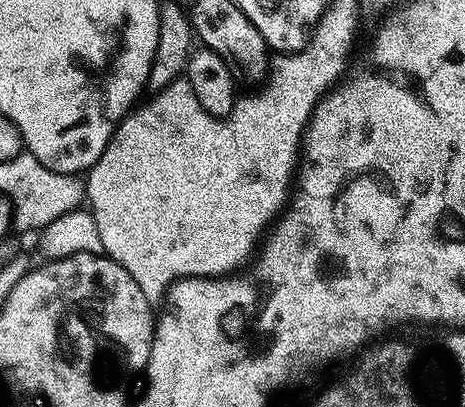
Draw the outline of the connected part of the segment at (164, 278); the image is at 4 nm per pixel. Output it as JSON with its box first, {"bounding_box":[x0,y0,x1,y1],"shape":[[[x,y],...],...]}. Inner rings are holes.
{"bounding_box":[85,54,344,301],"shape":[[[279,54],[274,57],[273,67],[262,85],[263,93],[260,96],[247,96],[244,100],[242,97],[238,101],[237,110],[232,110],[226,118],[208,115],[201,106],[201,102],[197,102],[186,78],[180,78],[169,82],[164,89],[154,93],[150,97],[152,100],[144,108],[136,107],[120,120],[119,125],[115,127],[115,133],[111,136],[111,141],[105,146],[101,158],[97,158],[97,162],[86,173],[85,200],[88,205],[91,203],[89,211],[97,224],[98,233],[101,234],[101,246],[104,253],[112,260],[116,260],[127,271],[129,278],[133,278],[133,282],[137,282],[137,286],[141,286],[141,294],[145,294],[147,300],[162,301],[166,297],[168,289],[176,281],[188,278],[226,277],[228,274],[234,273],[231,271],[238,264],[246,262],[247,255],[251,251],[253,251],[252,253],[256,251],[261,237],[268,231],[272,221],[280,215],[280,211],[275,208],[275,188],[283,188],[283,172],[287,172],[287,168],[296,168],[291,164],[291,152],[301,152],[301,146],[296,144],[295,136],[301,140],[305,136],[305,132],[300,130],[299,124],[307,127],[308,123],[303,121],[303,116],[311,119],[307,108],[314,112],[315,107],[311,105],[311,100],[319,104],[319,101],[315,99],[315,92],[319,92],[319,88],[323,88],[323,84],[327,84],[327,80],[331,80],[331,72],[344,75],[339,64],[287,64],[287,60]],[[275,140],[287,140],[287,168],[283,168],[283,152],[279,152],[279,148],[275,148]]]}

